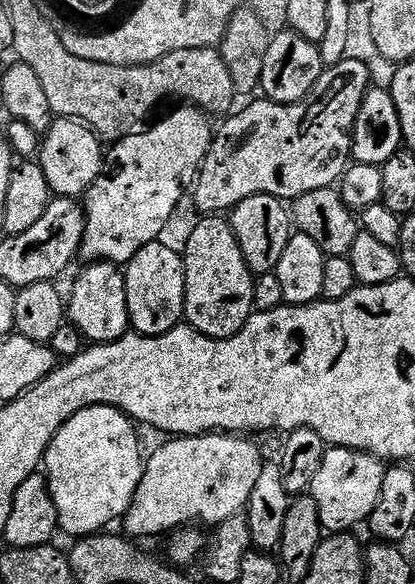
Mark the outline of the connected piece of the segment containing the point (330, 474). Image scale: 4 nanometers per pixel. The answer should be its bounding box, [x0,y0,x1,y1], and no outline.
[309,446,384,531]

